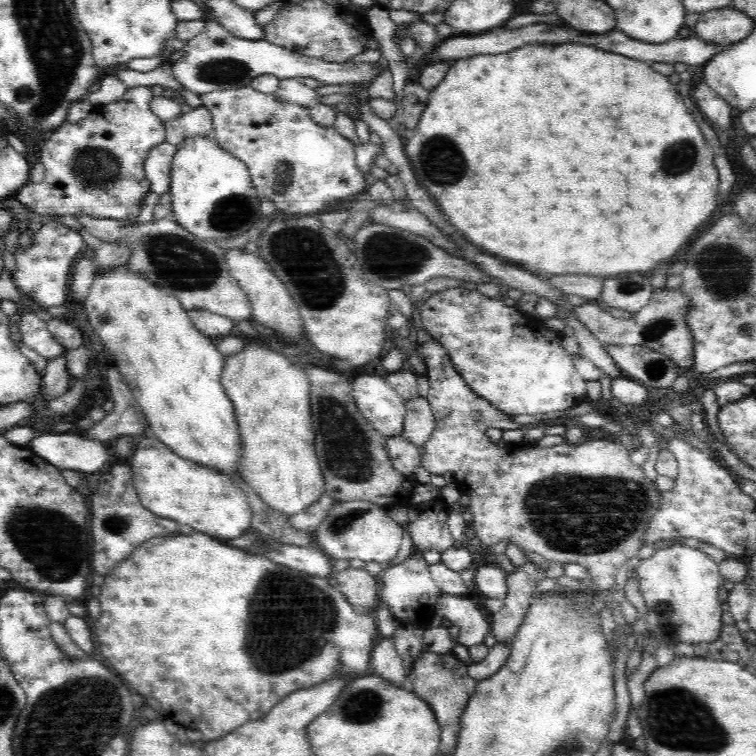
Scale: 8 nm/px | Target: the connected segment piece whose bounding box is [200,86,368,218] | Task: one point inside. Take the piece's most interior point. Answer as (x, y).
(303, 167)

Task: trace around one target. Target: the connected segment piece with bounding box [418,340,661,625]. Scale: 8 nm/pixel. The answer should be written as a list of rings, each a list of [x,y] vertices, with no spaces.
[[[431,340],[426,342],[423,346],[418,345],[418,354],[424,359],[424,364],[426,364],[427,374],[426,377],[429,382],[429,393],[427,398],[429,399],[429,405],[433,409],[434,419],[436,419],[436,427],[434,432],[430,434],[430,438],[427,439],[426,444],[422,447],[422,460],[421,466],[424,466],[430,474],[437,474],[442,476],[445,472],[450,472],[453,476],[454,483],[457,485],[457,489],[461,494],[466,494],[470,498],[470,503],[467,506],[472,514],[474,532],[477,534],[482,547],[492,546],[493,544],[498,544],[502,540],[508,540],[509,544],[514,547],[518,547],[523,552],[536,552],[548,560],[550,564],[565,565],[567,563],[575,563],[582,565],[582,567],[589,570],[590,583],[594,588],[598,588],[602,594],[606,595],[611,602],[617,601],[621,605],[622,614],[628,625],[634,624],[640,616],[640,612],[626,599],[623,590],[611,591],[610,589],[614,587],[616,582],[616,574],[618,570],[624,566],[627,560],[630,560],[633,556],[638,554],[641,548],[641,542],[644,540],[646,532],[648,532],[649,522],[651,518],[655,515],[661,505],[661,492],[658,491],[657,485],[652,484],[644,475],[642,467],[634,465],[630,461],[630,450],[618,442],[618,438],[582,438],[582,446],[570,446],[570,444],[556,444],[556,446],[550,446],[548,450],[543,449],[532,449],[528,445],[521,447],[519,445],[508,445],[506,447],[500,448],[494,444],[492,439],[488,438],[486,432],[490,428],[498,428],[502,431],[521,429],[520,424],[512,422],[509,416],[498,410],[490,401],[485,398],[479,397],[469,386],[468,383],[462,378],[462,375],[454,368],[451,364],[450,356],[447,351],[439,345],[438,342]]]

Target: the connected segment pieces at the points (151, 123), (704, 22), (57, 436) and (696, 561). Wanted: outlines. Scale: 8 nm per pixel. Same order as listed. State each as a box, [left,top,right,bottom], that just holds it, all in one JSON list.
[[15,86,167,221],[694,6,755,44],[27,432,110,473],[635,542,724,648]]

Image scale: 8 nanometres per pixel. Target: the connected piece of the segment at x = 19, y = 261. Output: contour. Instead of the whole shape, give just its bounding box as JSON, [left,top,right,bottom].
[11,223,85,309]

